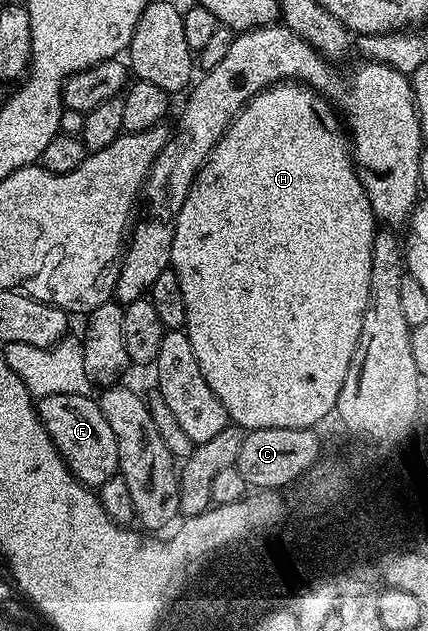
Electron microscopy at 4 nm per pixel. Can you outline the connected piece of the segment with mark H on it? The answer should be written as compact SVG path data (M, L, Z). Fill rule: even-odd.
M284 81L276 83L273 87L266 87L264 91L253 96L251 100L239 111L237 118L229 124L227 131L217 141L217 145L209 153L209 157L203 162L203 168L195 174L195 179L191 182L189 193L185 197L185 205L181 205L181 213L177 213L175 218L175 232L173 233L173 249L171 250L170 270L177 273L177 281L181 281L181 293L185 297L185 309L187 310L186 333L189 337L189 345L193 345L193 355L197 357L197 365L201 365L201 373L205 381L209 381L209 389L217 393L221 405L225 405L227 418L236 427L242 427L248 432L263 429L301 429L302 427L314 428L315 423L319 423L327 414L334 412L338 405L338 395L345 385L346 371L353 361L353 353L359 344L361 337L362 315L365 313L367 302L369 301L370 291L370 258L373 257L373 241L377 230L377 220L373 209L369 205L369 197L361 185L359 175L355 171L355 161L351 157L349 150L349 139L346 134L339 132L341 119L335 116L335 111L323 100L324 96L320 92L304 85L299 81Z

